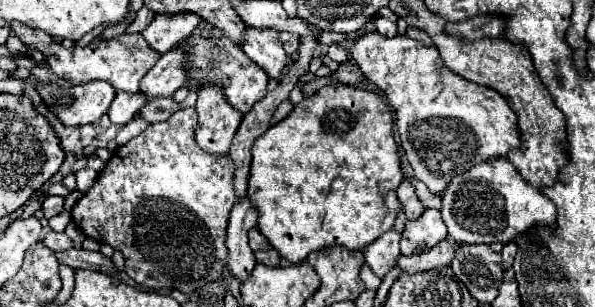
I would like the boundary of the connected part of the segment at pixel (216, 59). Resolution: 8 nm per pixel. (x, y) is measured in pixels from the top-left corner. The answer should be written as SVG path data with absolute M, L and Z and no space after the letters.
M190 35L186 39L184 51L188 53L186 63L184 63L184 73L188 79L188 89L194 87L204 87L204 85L218 85L226 97L226 101L238 109L242 115L246 115L256 101L260 101L266 95L266 85L268 85L268 75L266 71L250 61L246 53L238 47L228 37L220 39L208 39L208 37L194 37Z

